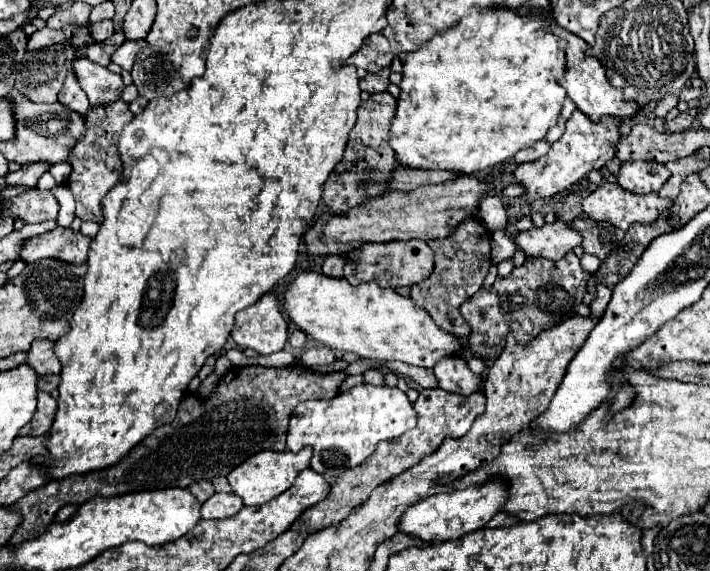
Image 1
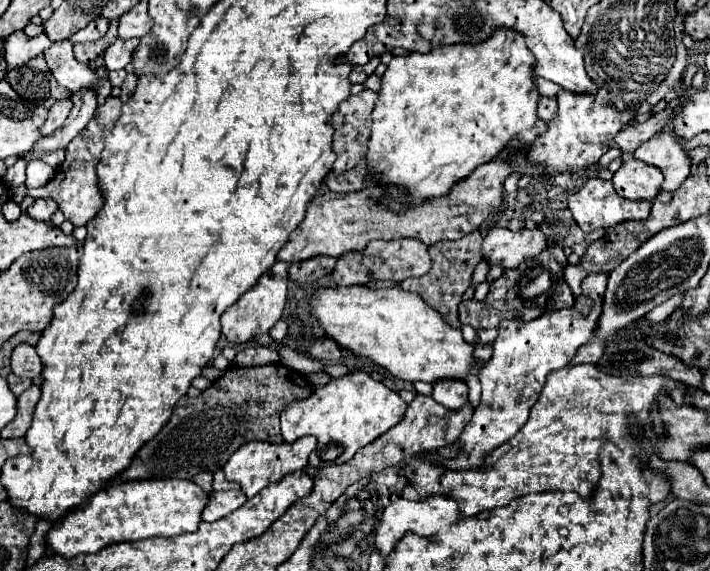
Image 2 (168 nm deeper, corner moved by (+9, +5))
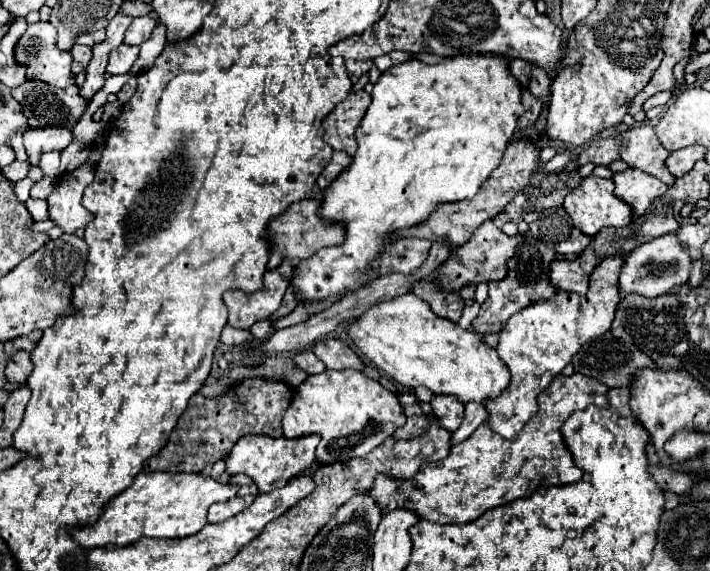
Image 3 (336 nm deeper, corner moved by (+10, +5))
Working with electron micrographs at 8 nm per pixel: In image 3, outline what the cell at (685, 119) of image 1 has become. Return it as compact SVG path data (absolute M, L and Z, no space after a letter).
M608 135L586 145L578 157L578 165L586 165L588 161L594 165L610 165L616 159L620 159L620 141L614 135Z

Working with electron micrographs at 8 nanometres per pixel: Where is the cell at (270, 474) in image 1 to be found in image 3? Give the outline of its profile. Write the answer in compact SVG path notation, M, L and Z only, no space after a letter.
M244 435L236 441L234 449L230 451L226 459L226 471L230 475L246 473L254 479L260 493L274 491L278 487L284 487L292 477L304 473L314 463L314 451L320 443L320 435L306 435L298 439L286 439L286 437L268 437L268 435Z

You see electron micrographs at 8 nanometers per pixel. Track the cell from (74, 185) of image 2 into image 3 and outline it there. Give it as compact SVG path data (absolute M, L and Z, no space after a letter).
M100 145L92 147L88 163L72 171L68 177L66 175L60 177L58 189L48 197L50 219L64 233L76 233L78 229L84 229L92 221L90 211L82 207L82 193L86 185L90 185L94 179L92 167L100 161L100 155L102 155L102 147Z

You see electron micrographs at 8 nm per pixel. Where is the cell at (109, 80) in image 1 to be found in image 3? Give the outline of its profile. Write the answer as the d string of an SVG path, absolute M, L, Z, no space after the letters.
M38 21L28 25L26 33L16 43L16 61L24 65L26 71L32 71L32 75L26 75L28 79L44 81L48 85L66 89L68 85L74 85L74 77L70 73L72 55L66 53L66 63L56 63L54 49L56 49L56 29L50 23Z

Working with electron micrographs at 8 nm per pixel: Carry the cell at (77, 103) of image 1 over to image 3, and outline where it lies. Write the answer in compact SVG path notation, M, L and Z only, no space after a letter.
M42 127L28 129L24 133L24 147L28 153L28 165L36 167L40 163L40 155L54 149L66 149L72 143L72 131L64 127Z

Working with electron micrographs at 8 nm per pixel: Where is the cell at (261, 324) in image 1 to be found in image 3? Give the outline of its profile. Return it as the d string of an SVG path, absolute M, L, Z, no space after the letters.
M282 261L276 269L266 271L264 289L254 293L244 293L238 289L230 289L222 295L228 307L228 325L238 329L248 329L260 319L268 319L282 303L286 287L290 285L292 263Z

